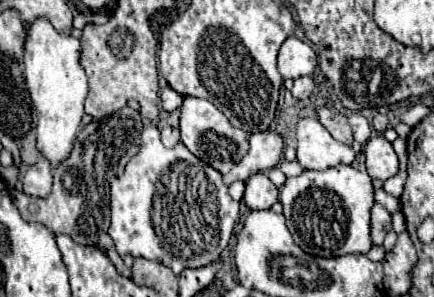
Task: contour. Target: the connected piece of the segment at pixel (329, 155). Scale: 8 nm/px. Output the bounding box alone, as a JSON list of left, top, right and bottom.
[297,119,355,171]

